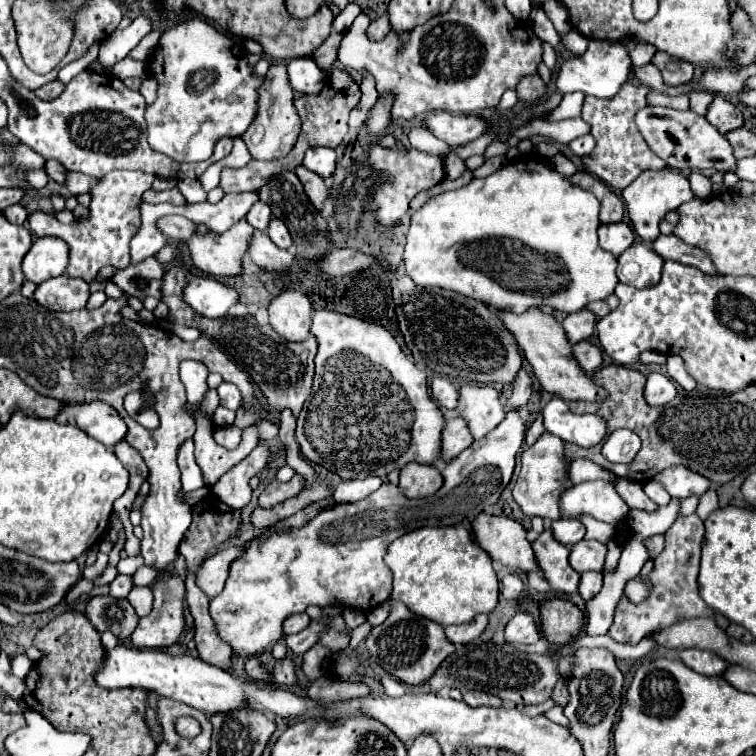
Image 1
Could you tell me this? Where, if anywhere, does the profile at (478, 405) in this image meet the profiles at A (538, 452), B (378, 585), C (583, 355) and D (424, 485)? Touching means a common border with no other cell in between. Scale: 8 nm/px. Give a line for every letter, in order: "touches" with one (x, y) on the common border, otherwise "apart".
A: apart
B: touches (493, 428)
C: apart
D: apart

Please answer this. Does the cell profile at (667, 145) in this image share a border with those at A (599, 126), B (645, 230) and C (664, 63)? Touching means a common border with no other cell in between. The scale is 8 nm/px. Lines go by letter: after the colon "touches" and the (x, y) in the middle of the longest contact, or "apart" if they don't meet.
A: touches (646, 140)
B: touches (678, 170)
C: apart

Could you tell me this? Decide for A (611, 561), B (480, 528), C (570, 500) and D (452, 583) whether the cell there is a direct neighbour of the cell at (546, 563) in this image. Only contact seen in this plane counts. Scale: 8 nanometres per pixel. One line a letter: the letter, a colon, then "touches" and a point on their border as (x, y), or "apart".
A: apart
B: touches (534, 555)
C: apart
D: apart

